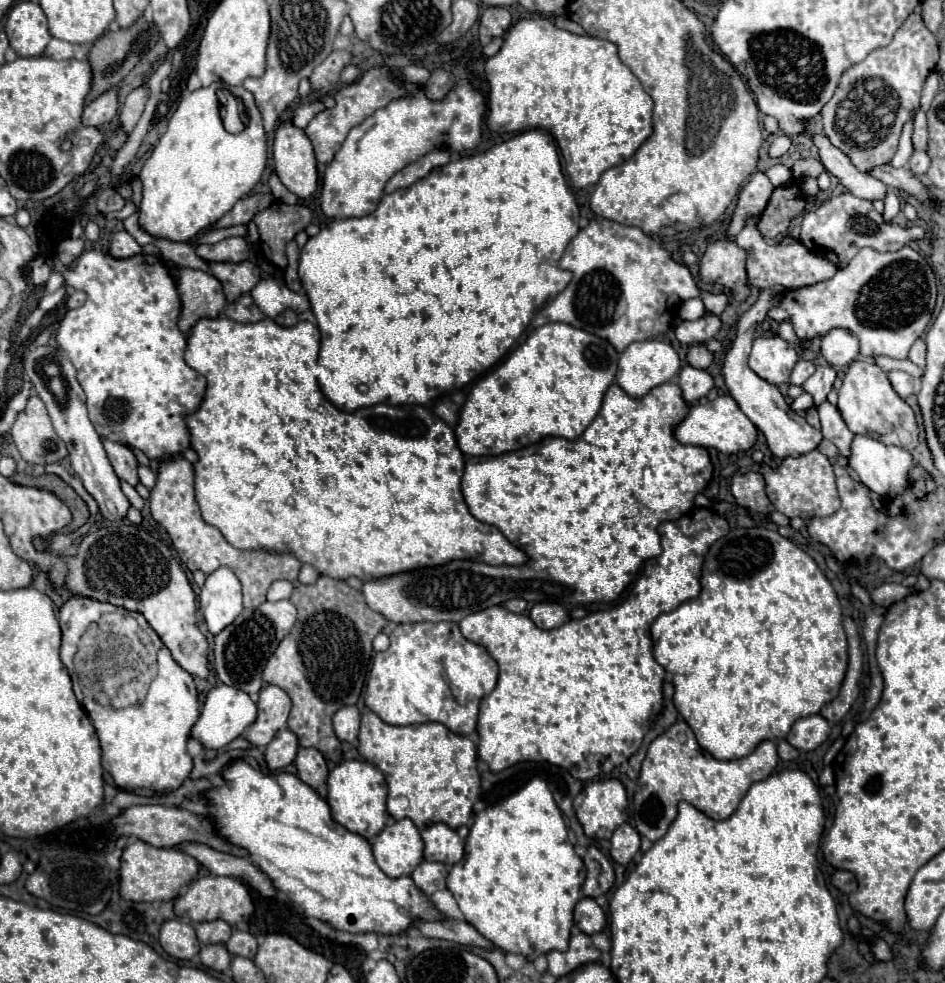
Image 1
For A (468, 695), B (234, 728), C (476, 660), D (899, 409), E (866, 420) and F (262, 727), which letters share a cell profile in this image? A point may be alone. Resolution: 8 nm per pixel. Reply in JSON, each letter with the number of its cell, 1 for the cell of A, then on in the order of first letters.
{"A":1,"B":2,"C":1,"D":3,"E":3,"F":4}

